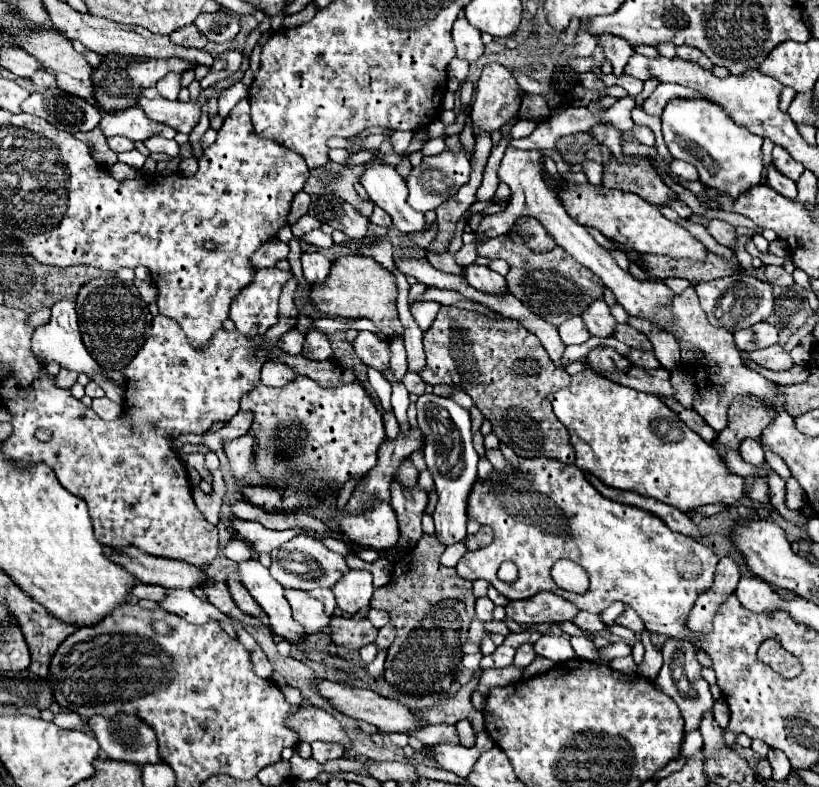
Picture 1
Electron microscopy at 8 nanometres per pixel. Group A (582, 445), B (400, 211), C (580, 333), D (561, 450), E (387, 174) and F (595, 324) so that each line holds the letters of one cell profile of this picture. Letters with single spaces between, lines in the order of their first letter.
A
B E
C
D
F

